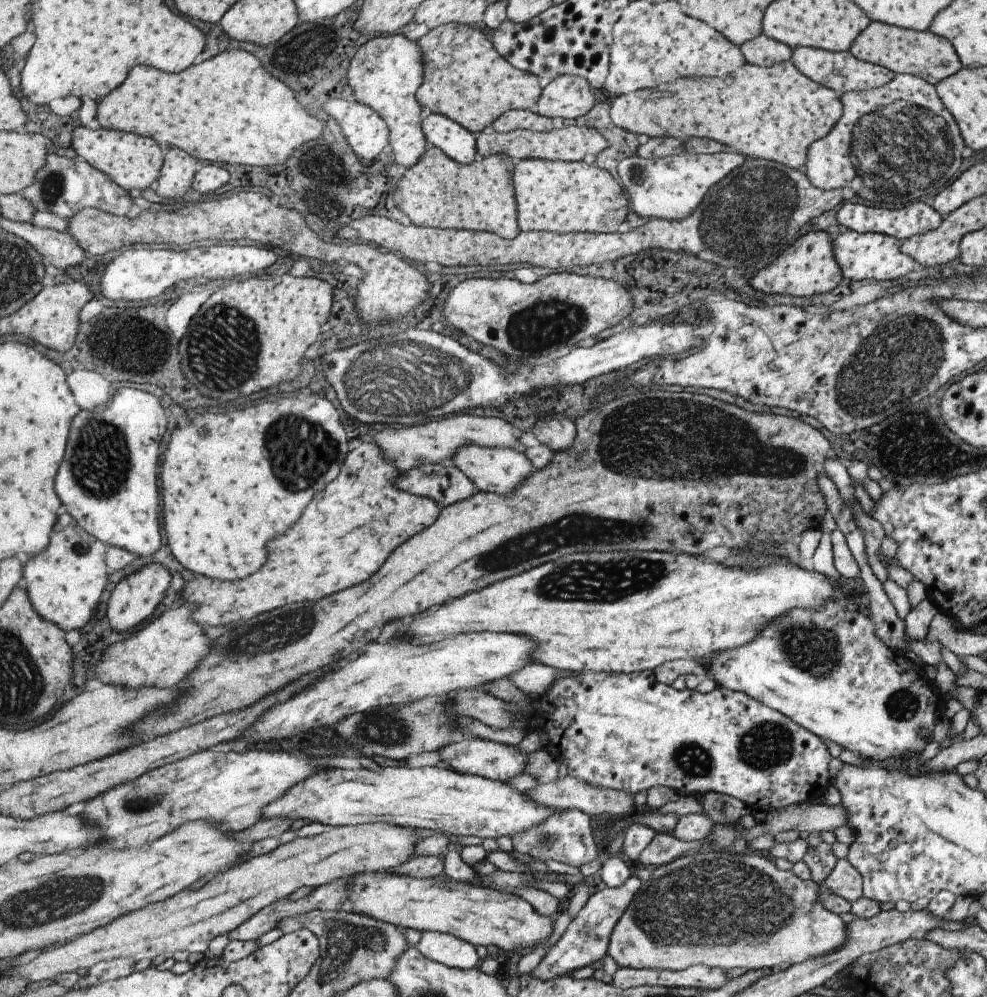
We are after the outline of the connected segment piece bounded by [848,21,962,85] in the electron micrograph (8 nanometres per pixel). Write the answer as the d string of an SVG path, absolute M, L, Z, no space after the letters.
M871 21L854 39L848 50L855 58L867 61L892 73L909 73L936 85L957 72L962 66L947 39L927 31L914 31L879 21Z

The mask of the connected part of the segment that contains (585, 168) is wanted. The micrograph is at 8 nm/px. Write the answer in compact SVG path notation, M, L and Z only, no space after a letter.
M525 159L516 164L514 174L516 199L520 211L520 232L553 231L556 233L615 233L617 225L629 217L628 197L618 180L597 165L583 161L548 161Z

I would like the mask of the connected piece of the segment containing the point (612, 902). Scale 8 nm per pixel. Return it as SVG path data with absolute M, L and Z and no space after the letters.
M634 875L629 876L619 886L605 887L597 892L591 891L588 900L571 919L563 934L560 934L557 942L554 942L552 947L546 950L540 963L529 974L533 978L548 981L555 977L568 975L582 966L589 966L595 960L601 960L607 953L608 940L615 923L619 920L629 902L633 900L640 884L640 880Z

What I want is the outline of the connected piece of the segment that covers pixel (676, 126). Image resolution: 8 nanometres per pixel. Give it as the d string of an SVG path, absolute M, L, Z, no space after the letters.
M783 61L779 64L774 64L770 67L762 67L752 65L747 62L739 66L738 69L733 70L729 74L729 82L723 80L723 78L679 78L671 84L661 84L644 89L637 89L635 92L625 93L621 96L615 96L609 99L610 107L608 110L609 118L611 122L622 128L623 130L632 132L633 134L645 134L649 137L673 137L679 140L683 138L691 138L691 136L697 136L697 138L711 138L711 140L717 140L722 145L727 146L730 152L740 150L748 154L748 157L754 159L775 161L779 164L788 166L792 169L803 169L806 159L806 150L808 146L812 144L814 140L823 138L832 128L833 125L839 120L842 113L842 106L840 103L840 97L838 97L833 90L828 89L826 86L816 83L814 80L807 78L804 74L801 74L793 63L789 61Z

